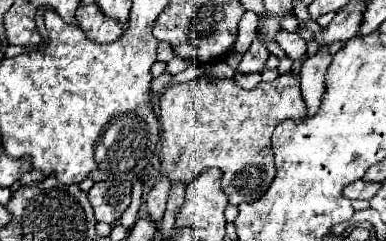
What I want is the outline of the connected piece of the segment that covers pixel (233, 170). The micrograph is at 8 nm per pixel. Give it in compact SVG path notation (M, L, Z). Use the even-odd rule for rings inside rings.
M292 73L278 77L272 83L260 83L256 89L246 91L238 87L234 79L204 81L194 79L188 83L170 85L160 97L160 123L162 123L162 149L160 149L160 175L168 177L170 183L192 183L208 167L222 171L222 187L228 195L230 205L252 203L268 191L276 169L274 155L270 149L272 131L280 121L292 121L294 115L306 115L306 103L300 97L300 81Z

